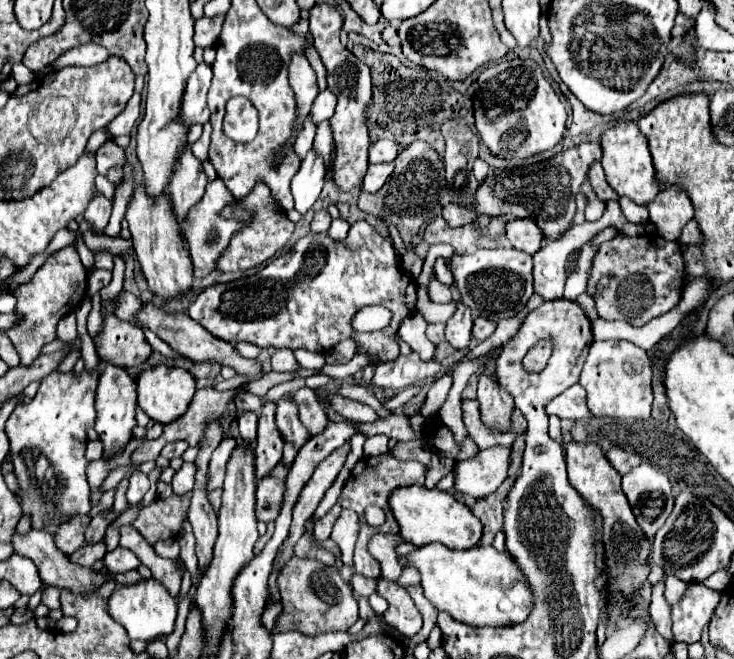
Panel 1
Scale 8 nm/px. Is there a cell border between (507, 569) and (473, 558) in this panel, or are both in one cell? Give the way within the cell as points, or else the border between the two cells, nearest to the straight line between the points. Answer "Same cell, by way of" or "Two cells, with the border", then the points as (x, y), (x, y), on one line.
Same cell, by way of (484, 561)

